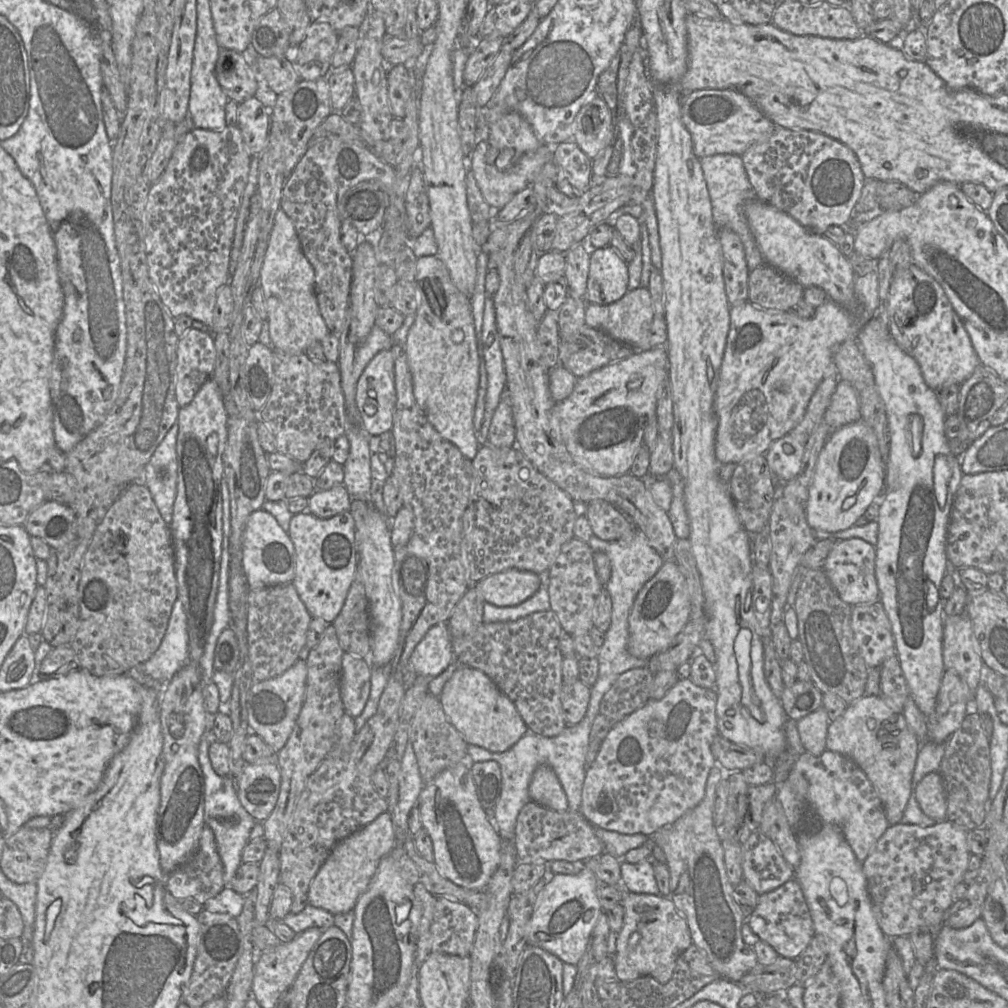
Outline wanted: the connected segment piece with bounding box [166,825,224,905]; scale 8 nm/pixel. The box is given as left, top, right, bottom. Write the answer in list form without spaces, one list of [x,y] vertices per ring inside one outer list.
[[[208,825],[202,829],[197,852],[190,860],[166,876],[166,886],[174,898],[192,899],[201,905],[224,888],[222,861],[218,854],[214,833]]]

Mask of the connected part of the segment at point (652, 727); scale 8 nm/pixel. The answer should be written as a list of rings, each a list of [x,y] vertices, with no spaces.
[[[685,679],[676,682],[662,699],[649,700],[643,707],[613,725],[606,738],[602,741],[600,751],[595,761],[586,771],[580,811],[582,816],[585,817],[592,826],[599,826],[609,831],[615,831],[622,834],[644,834],[646,836],[651,836],[660,828],[674,823],[688,811],[696,807],[705,795],[706,782],[710,770],[717,765],[711,752],[712,742],[714,738],[719,735],[717,728],[716,703],[717,692],[715,688],[703,688],[694,684],[690,679]]]

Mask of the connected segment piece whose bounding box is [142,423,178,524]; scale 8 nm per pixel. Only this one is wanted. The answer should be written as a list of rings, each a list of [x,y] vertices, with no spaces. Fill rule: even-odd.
[[[175,423],[145,466],[142,479],[167,524],[171,523],[176,497],[177,436],[178,424]]]

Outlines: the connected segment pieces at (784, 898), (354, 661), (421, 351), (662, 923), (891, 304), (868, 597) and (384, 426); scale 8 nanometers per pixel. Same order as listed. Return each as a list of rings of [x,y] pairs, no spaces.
[[[793,877],[777,889],[758,896],[758,902],[747,923],[759,940],[769,944],[779,956],[796,960],[815,935],[811,914],[798,881]]]
[[[343,653],[341,670],[341,698],[345,713],[359,716],[371,689],[371,662],[350,653]]]
[[[438,256],[417,259],[415,281],[416,319],[403,347],[412,374],[414,397],[434,429],[472,461],[480,447],[473,424],[480,361],[470,296],[454,285]]]
[[[624,892],[624,924],[616,939],[614,966],[619,982],[651,976],[661,984],[673,974],[679,955],[691,944],[692,938],[685,918],[677,911],[670,897]]]
[[[911,264],[904,271],[893,274],[888,301],[889,331],[897,345],[918,363],[927,386],[938,391],[944,386],[961,385],[980,364],[970,337],[939,283]]]
[[[861,538],[835,541],[823,570],[842,601],[850,606],[872,604],[879,600],[879,588],[875,576],[875,546]]]
[[[382,350],[364,369],[356,386],[356,405],[361,415],[363,426],[371,436],[379,436],[392,430],[396,405],[395,359],[393,352]]]

